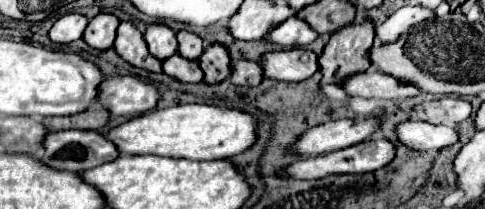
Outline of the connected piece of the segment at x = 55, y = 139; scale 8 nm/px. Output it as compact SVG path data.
M69 129L51 133L45 139L45 155L41 161L53 169L85 171L115 161L117 157L117 145L105 135L91 129Z

